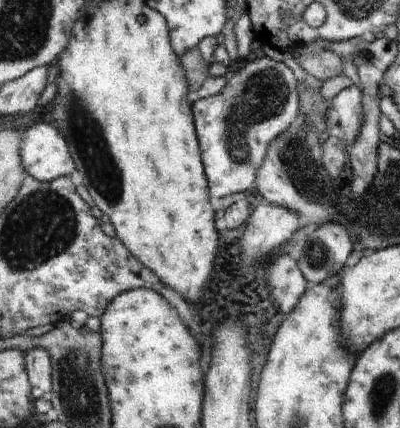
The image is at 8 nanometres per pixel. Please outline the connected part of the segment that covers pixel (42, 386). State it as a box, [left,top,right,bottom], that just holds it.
[25,349,51,399]

